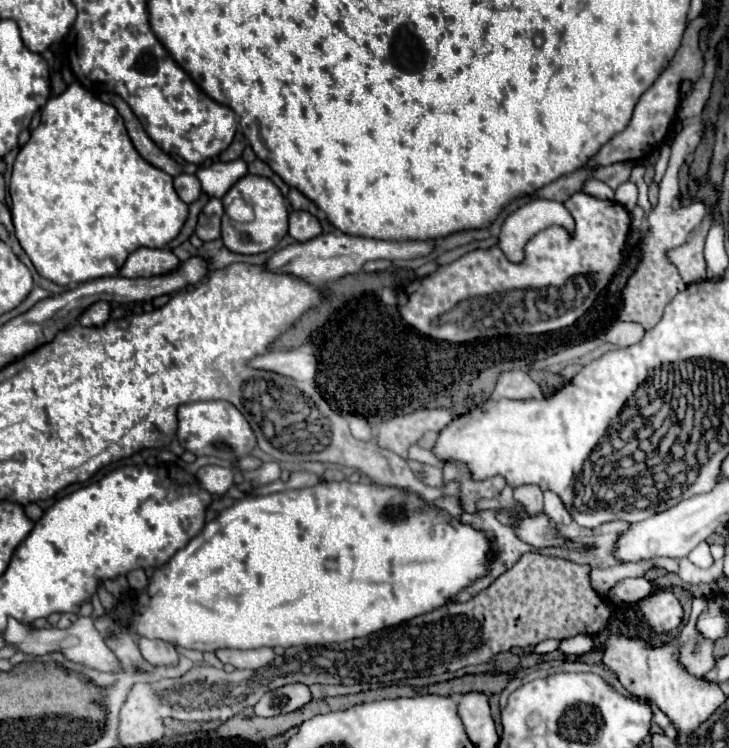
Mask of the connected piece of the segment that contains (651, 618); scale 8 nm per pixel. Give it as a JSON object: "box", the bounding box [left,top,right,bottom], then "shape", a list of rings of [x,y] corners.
{"box":[640,590,682,634],"shape":[[[660,590],[640,602],[640,612],[642,620],[656,632],[656,634],[666,634],[674,628],[680,626],[682,622],[682,606],[678,598],[668,592]]]}

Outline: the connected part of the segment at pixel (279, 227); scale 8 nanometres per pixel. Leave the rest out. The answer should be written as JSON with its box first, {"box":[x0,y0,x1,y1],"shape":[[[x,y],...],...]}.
{"box":[222,174,288,254],"shape":[[[246,174],[226,192],[222,202],[228,206],[232,198],[246,200],[254,208],[256,218],[252,222],[234,222],[228,216],[224,216],[224,220],[222,220],[222,240],[224,240],[226,248],[232,250],[232,252],[238,252],[238,254],[258,254],[258,252],[266,252],[266,250],[272,250],[274,246],[278,246],[278,242],[288,232],[288,208],[286,208],[286,200],[280,192],[280,188],[264,176]]]}

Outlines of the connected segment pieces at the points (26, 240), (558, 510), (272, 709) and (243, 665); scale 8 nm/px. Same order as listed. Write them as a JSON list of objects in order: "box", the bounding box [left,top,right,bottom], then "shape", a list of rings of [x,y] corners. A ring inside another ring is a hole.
[{"box":[10,82,188,286],"shape":[[[78,82],[68,86],[68,90],[62,92],[60,96],[50,98],[48,104],[44,106],[42,116],[40,116],[40,126],[30,134],[28,144],[16,156],[12,178],[10,178],[10,198],[12,198],[12,222],[14,222],[14,228],[16,228],[16,238],[18,238],[20,246],[24,248],[28,258],[32,260],[38,274],[52,280],[52,282],[56,282],[56,284],[60,284],[60,286],[76,286],[76,284],[82,284],[82,282],[88,282],[88,280],[116,276],[120,266],[128,258],[128,254],[132,254],[140,246],[166,248],[178,236],[178,232],[182,230],[182,226],[188,218],[188,204],[182,202],[180,196],[176,194],[176,190],[172,186],[172,176],[166,174],[164,170],[148,164],[136,152],[136,148],[132,146],[132,142],[128,138],[128,132],[124,128],[124,120],[122,120],[122,116],[118,114],[116,108],[112,104],[106,104],[106,102],[94,98]]]},{"box":[544,490,572,524],"shape":[[[550,490],[544,492],[544,512],[548,512],[548,516],[552,516],[552,520],[556,520],[556,524],[570,524],[572,522],[560,496]]]},{"box":[254,684,312,716],"shape":[[[286,684],[282,688],[276,688],[260,698],[260,702],[254,706],[254,712],[258,716],[278,716],[288,714],[312,700],[310,688],[306,684]]]},{"box":[214,648,274,670],"shape":[[[220,648],[214,654],[222,664],[232,664],[234,668],[240,668],[240,670],[256,670],[274,660],[272,648],[258,648],[258,650]]]}]

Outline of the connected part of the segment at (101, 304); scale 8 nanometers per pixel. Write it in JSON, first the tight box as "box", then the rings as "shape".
{"box":[80,300,110,326],"shape":[[[98,300],[80,314],[80,324],[82,326],[100,326],[108,318],[110,318],[110,304],[104,300]]]}

